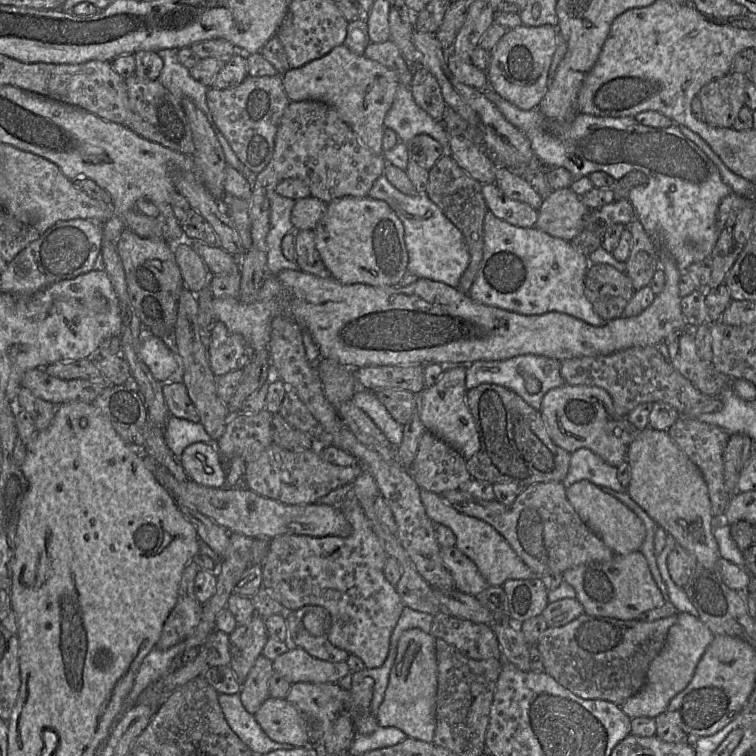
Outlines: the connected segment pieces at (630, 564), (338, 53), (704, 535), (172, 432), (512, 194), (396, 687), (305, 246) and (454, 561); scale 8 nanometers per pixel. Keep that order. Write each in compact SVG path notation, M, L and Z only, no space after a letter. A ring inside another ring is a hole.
M640 550L615 555L607 562L590 562L570 568L563 573L563 581L575 589L576 599L588 615L636 620L642 613L666 603Z
M343 44L319 59L287 70L282 74L282 83L290 101L314 100L329 105L368 149L376 155L383 155L384 119L400 84L395 71L355 54Z
M649 427L642 429L629 444L626 460L631 470L631 479L626 487L628 495L645 510L657 526L672 535L677 544L692 554L699 564L707 569L714 569L715 564L722 557L714 537L708 488L700 469L688 458L667 431Z
M170 416L165 426L165 440L172 452L181 456L185 448L195 442L214 443L203 425Z
M497 167L495 184L508 198L527 203L537 210L543 202L544 197L524 177L504 167Z
M418 628L406 630L399 638L397 656L391 668L389 683L384 699L375 716L378 726L396 727L407 737L433 742L436 729L437 659L436 638Z
M301 230L296 232L295 251L295 262L300 271L322 278L330 276L316 249L314 230Z
M456 546L441 548L441 557L454 578L456 589L477 596L489 586L476 564Z

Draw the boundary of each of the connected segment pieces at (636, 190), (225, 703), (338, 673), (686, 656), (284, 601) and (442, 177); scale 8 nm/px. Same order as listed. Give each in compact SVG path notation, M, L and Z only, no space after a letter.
M489 83L482 92L506 119L526 136L532 151L546 167L566 168L574 178L603 171L616 181L629 172L641 172L645 176L645 181L630 190L628 201L634 208L635 218L642 224L646 233L658 245L660 252L673 258L681 273L686 272L692 263L711 255L720 235L716 223L718 206L723 198L733 193L733 190L722 181L713 160L702 148L687 138L677 124L652 127L638 123L632 116L604 117L585 113L577 113L572 121L555 120L545 116L537 108L526 111L516 107L497 94Z
M239 693L219 694L218 701L230 728L256 755L294 748L291 744L278 743L267 736L254 714L244 708Z
M300 647L291 648L278 656L273 661L273 670L291 684L297 682L338 683L350 673L346 661L321 660Z
M686 612L677 615L677 621L669 628L662 650L649 666L643 687L619 705L631 719L656 718L665 713L671 699L684 690L692 680L701 657L715 637L697 616Z
M345 499L340 505L352 526L349 536L313 537L282 535L272 538L261 565L262 588L284 608L284 613L308 605L328 610L332 619L330 642L349 654L358 656L365 668L383 665L392 632L405 607L396 587L384 574L388 555L358 501Z
M446 153L429 170L428 187L425 192L465 238L470 254L470 262L460 279L458 287L465 294L468 294L483 258L484 218L489 211L482 194L482 185L462 169L449 153Z

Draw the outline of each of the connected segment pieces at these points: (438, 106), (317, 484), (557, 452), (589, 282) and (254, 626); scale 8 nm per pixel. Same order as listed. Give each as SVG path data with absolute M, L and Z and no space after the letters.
M414 68L409 87L416 103L432 118L442 121L447 105L436 77L426 68Z
M271 443L257 459L247 464L244 486L284 504L311 504L341 486L351 486L363 470L359 464L343 467L326 462L320 452L313 449L290 451Z
M488 383L467 390L466 403L480 441L478 452L466 460L471 478L493 485L515 483L522 487L563 482L569 471L570 453L552 441L539 411L514 391Z
M591 264L585 277L585 296L594 311L605 321L623 317L625 307L635 293L630 278L608 264Z
M255 615L248 623L237 625L229 634L229 666L242 684L269 639L265 619Z

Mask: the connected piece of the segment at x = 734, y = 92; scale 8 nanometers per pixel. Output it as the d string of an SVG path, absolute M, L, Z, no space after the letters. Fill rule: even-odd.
M732 70L704 85L697 94L702 104L703 121L715 127L732 127L744 105L748 81L747 74Z

